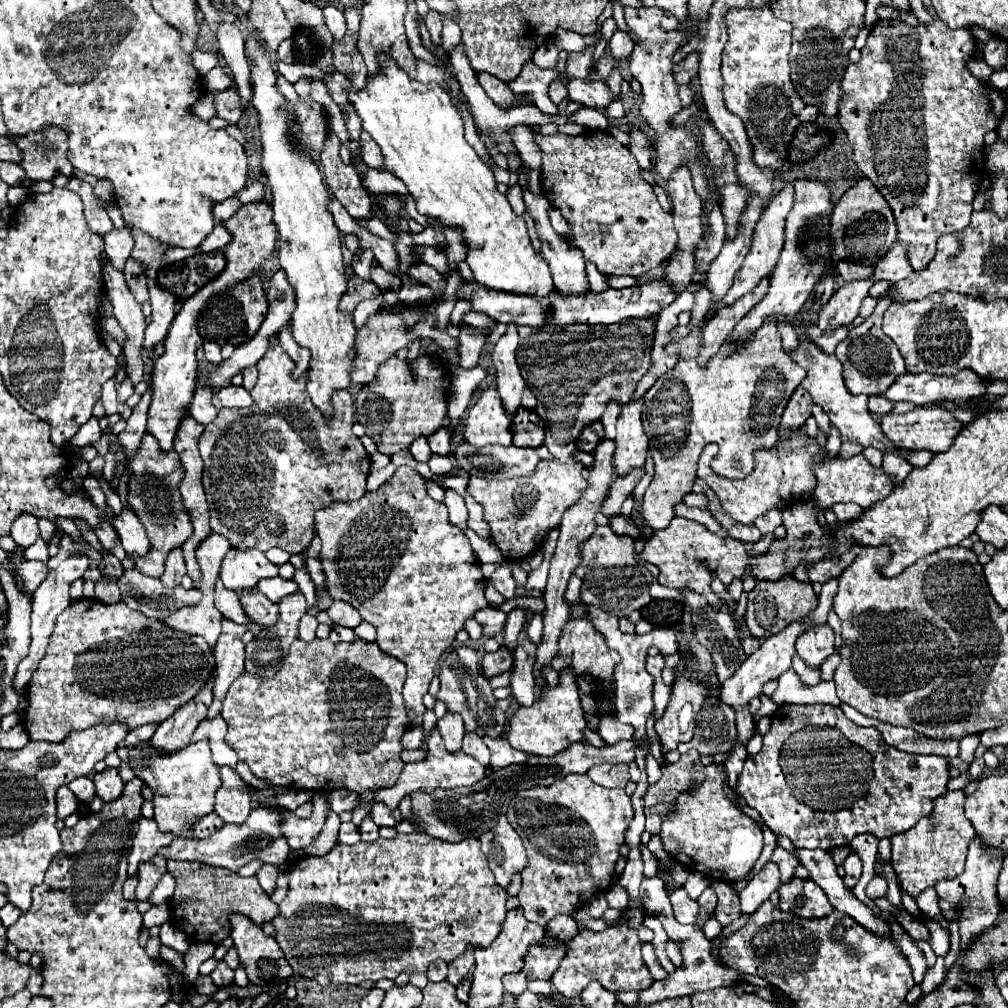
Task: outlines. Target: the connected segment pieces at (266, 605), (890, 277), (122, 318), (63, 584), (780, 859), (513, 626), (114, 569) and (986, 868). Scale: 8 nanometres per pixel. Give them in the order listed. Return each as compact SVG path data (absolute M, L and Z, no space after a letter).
M252 590L252 592L236 592L236 594L252 622L258 622L262 626L272 626L278 620L278 606L272 604L262 592Z
M896 242L888 254L876 264L876 278L888 282L900 282L912 274L912 266L908 264L908 252L904 252L904 244Z
M102 252L102 274L104 274L106 292L114 306L114 318L120 322L120 326L126 332L126 344L124 344L126 374L132 378L134 384L138 384L144 376L140 348L144 342L146 320L142 314L142 306L132 298L132 294L124 282L124 274L114 268L114 264L106 256L106 252Z
M64 532L64 544L60 544L58 554L48 560L50 572L48 572L46 580L34 592L34 602L32 602L32 644L30 644L30 654L18 664L18 670L16 670L16 676L14 676L14 688L16 688L16 692L22 692L22 688L28 684L32 672L38 668L38 662L42 660L42 656L46 652L48 636L52 632L52 626L54 626L56 616L72 602L70 600L70 594L68 594L70 584L76 578L82 578L84 570L90 566L90 560L84 554L72 554L70 552L70 546L72 546L72 536L68 532Z
M776 846L774 848L774 854L772 854L772 862L778 864L780 868L780 880L782 882L788 882L792 876L794 876L794 868L798 866L798 860L794 854L790 854L788 850Z
M514 610L508 614L508 622L506 622L506 630L504 630L504 644L514 650L516 642L518 642L518 632L522 630L524 624L524 610Z
M103 552L103 557L100 560L100 568L102 568L102 572L110 574L112 578L118 578L118 576L122 574L122 564L120 564L120 560L113 554L107 552Z
M976 836L972 838L972 844L968 846L968 858L966 858L966 870L950 880L940 880L936 884L936 892L940 898L940 910L946 920L952 920L956 916L962 916L966 922L960 924L960 946L966 950L966 946L972 942L974 936L978 936L984 928L994 926L1000 922L1000 908L998 906L998 896L996 896L996 882L998 882L998 872L1000 872L1002 858L992 852L992 848L984 848Z

